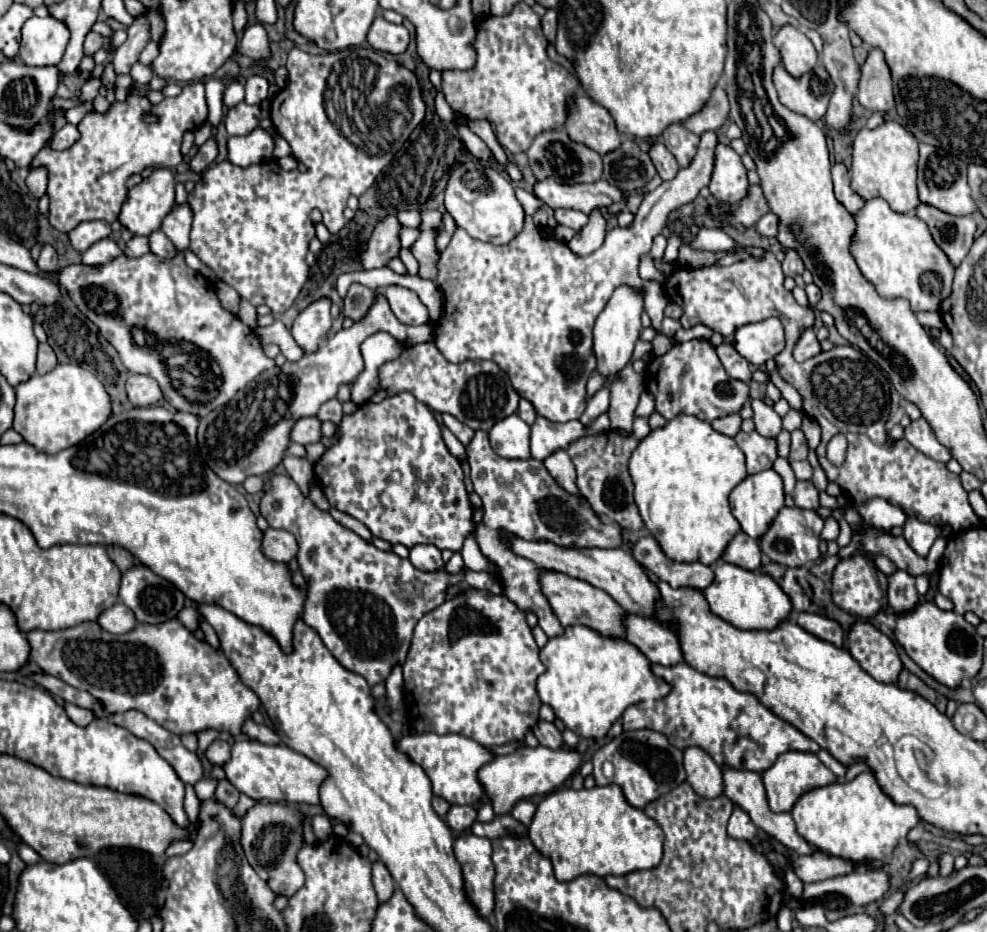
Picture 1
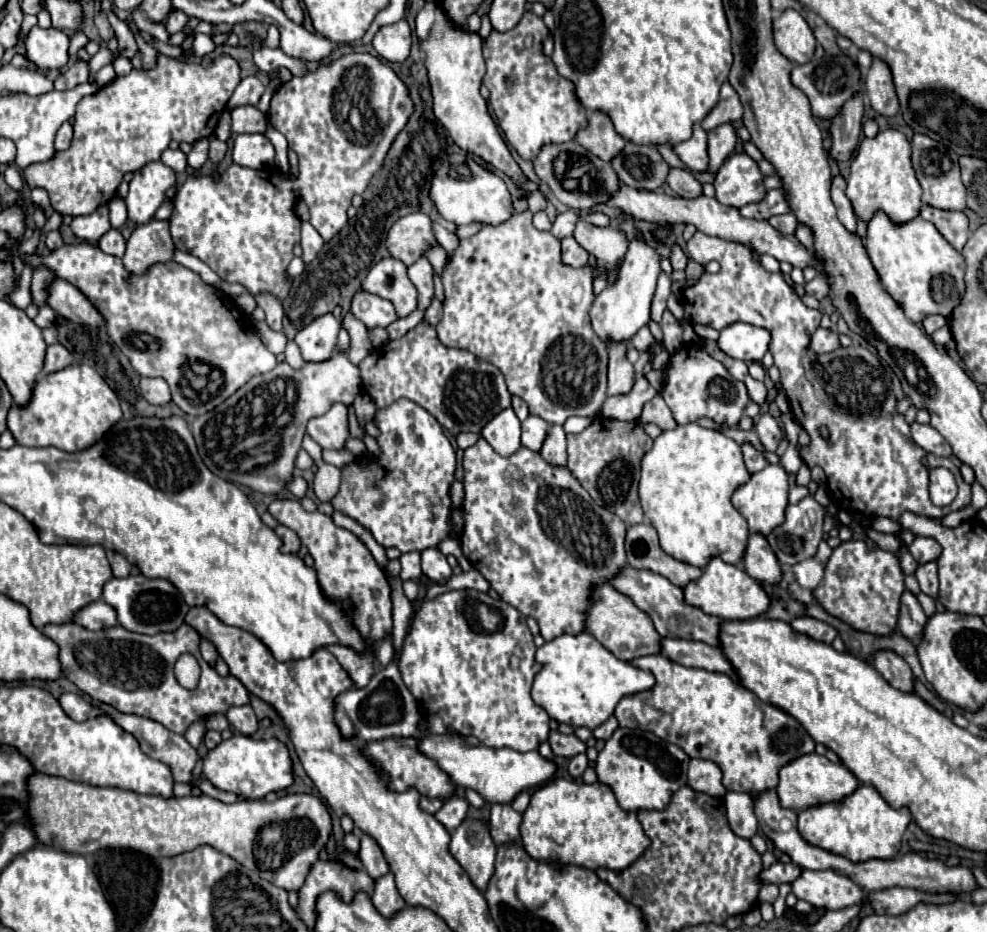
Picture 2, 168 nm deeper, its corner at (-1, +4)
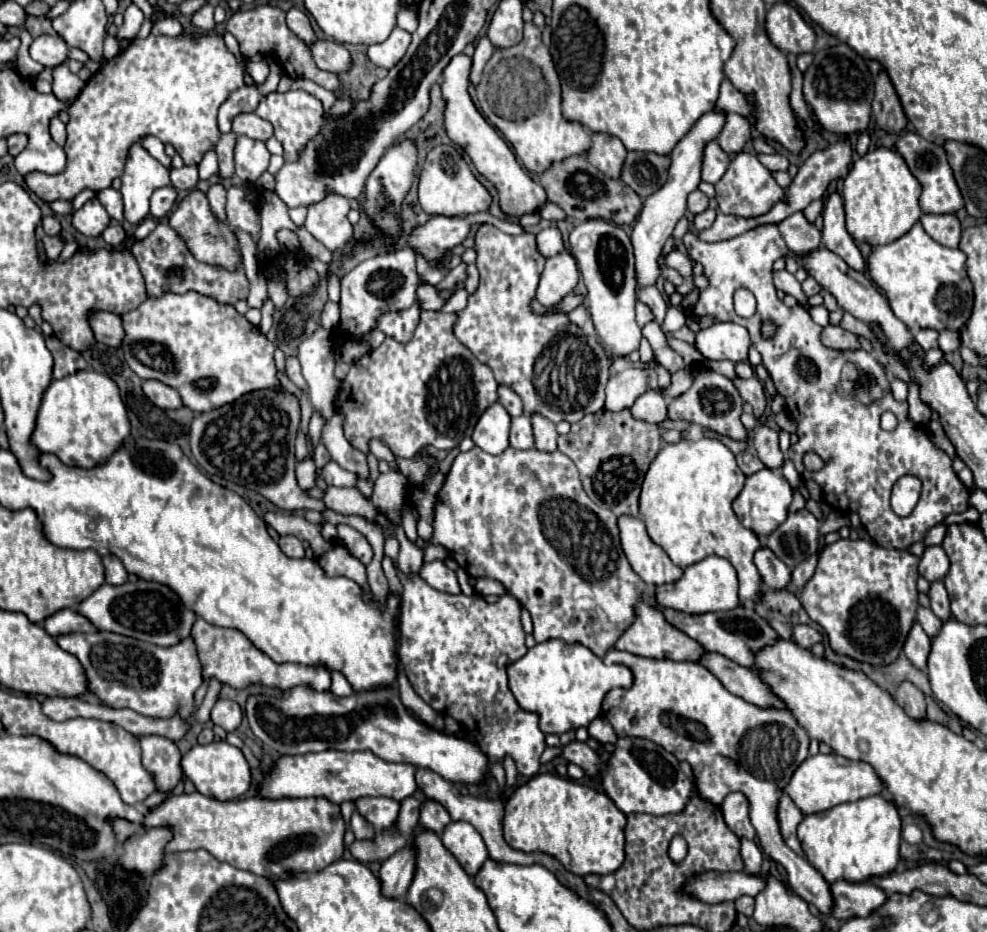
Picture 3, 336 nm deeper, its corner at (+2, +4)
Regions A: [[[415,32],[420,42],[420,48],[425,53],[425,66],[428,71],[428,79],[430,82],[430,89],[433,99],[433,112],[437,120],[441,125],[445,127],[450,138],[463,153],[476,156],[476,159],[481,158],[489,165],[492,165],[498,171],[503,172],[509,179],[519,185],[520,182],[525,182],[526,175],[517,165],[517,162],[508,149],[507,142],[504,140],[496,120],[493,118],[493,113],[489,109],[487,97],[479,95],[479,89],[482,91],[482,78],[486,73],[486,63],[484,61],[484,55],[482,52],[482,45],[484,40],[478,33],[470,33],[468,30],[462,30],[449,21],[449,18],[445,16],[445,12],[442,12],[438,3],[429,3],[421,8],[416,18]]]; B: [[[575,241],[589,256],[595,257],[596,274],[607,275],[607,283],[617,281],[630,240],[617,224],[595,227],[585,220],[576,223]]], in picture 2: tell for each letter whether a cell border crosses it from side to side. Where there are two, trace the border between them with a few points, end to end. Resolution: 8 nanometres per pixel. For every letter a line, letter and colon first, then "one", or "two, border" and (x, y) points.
A: one
B: one

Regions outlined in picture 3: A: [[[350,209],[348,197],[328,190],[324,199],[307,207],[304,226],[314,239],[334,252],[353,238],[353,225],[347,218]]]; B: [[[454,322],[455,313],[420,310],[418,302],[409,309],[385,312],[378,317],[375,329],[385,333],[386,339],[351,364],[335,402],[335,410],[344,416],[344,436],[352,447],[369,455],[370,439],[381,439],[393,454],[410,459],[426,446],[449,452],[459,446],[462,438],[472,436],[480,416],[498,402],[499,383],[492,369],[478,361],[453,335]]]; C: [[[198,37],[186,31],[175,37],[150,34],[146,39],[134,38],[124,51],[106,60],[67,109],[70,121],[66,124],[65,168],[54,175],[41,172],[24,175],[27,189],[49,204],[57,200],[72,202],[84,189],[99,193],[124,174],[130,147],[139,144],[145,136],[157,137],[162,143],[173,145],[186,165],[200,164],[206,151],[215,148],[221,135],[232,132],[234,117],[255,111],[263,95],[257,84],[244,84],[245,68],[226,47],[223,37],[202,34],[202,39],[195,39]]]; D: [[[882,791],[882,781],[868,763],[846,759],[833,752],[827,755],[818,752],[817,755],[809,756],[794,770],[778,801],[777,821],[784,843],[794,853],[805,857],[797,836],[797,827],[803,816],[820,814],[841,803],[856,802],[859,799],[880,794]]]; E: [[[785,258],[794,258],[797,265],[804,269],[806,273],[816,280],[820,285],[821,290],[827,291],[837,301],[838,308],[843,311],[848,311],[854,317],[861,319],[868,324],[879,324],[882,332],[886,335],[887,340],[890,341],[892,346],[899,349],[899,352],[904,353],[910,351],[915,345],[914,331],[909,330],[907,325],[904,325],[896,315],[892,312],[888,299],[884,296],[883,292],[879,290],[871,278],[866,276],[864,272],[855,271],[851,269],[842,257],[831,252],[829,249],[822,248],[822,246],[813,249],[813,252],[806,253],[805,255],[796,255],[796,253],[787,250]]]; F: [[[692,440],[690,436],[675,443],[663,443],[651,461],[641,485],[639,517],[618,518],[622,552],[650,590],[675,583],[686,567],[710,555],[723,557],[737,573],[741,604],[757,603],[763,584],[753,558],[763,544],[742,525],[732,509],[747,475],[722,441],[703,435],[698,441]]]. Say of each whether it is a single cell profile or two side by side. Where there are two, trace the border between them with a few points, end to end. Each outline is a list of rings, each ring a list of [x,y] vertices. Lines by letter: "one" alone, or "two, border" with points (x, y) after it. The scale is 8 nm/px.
A: one
B: two, border (421, 310), (417, 325), (408, 340), (400, 342), (391, 336), (387, 337)
C: two, border (244, 85), (236, 88), (218, 108), (216, 123), (217, 129), (221, 134)
D: two, border (783, 794), (789, 796), (803, 815)
E: one
F: two, border (638, 517), (645, 524), (647, 534), (673, 562), (683, 569)

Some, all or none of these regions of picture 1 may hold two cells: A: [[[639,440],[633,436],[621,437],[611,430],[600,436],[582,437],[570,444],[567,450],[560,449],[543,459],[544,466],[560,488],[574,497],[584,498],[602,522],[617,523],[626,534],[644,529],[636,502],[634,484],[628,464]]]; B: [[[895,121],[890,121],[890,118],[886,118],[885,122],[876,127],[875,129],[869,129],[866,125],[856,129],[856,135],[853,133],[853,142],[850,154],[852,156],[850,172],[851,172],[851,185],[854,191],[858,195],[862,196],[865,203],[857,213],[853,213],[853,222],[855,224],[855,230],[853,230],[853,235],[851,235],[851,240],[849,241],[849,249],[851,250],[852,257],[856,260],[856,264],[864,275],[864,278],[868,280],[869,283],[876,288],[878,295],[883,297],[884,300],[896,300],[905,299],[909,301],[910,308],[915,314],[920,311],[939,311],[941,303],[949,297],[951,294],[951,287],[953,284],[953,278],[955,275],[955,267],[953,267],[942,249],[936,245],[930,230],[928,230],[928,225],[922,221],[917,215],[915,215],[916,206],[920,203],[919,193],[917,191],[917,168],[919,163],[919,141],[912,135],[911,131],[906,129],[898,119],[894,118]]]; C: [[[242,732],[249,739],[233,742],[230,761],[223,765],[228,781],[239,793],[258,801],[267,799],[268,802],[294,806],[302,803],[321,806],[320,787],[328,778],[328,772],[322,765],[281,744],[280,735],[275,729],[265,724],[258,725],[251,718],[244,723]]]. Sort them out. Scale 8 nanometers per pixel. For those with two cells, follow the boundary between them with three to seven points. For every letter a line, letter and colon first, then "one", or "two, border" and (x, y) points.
A: two, border (567, 450), (567, 455), (575, 468), (575, 482), (582, 497)
B: two, border (865, 200), (874, 196), (880, 196), (894, 210), (914, 213)
C: two, border (248, 739), (259, 740), (268, 744), (280, 744)

